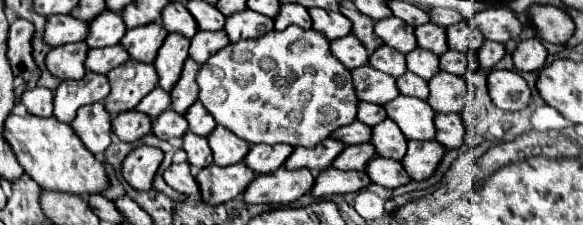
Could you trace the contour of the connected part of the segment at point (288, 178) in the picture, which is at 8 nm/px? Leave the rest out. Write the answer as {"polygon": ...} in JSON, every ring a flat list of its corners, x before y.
{"polygon":[[280,167,268,175,256,175,256,179,244,191,246,203,292,203,308,193,314,185,312,171,298,169,286,171]]}

